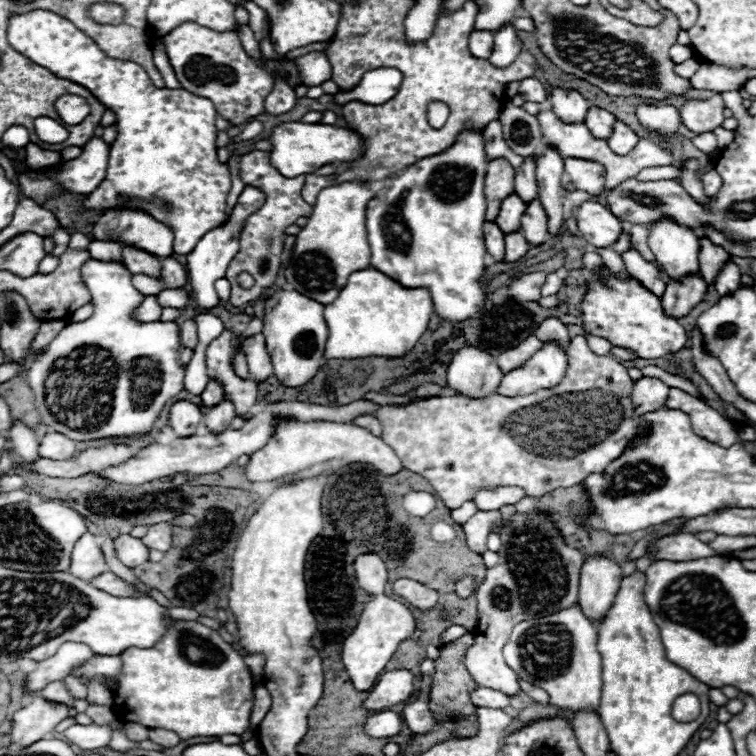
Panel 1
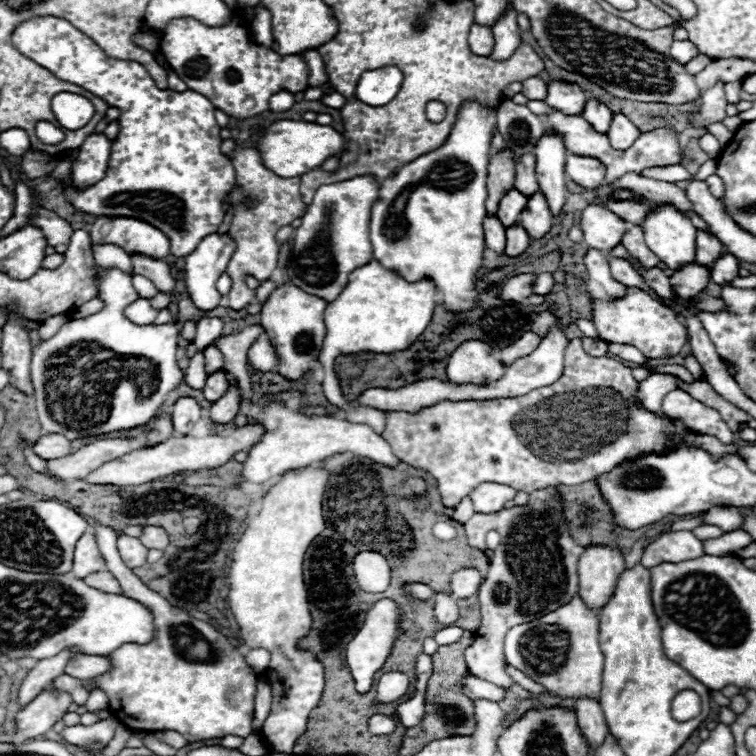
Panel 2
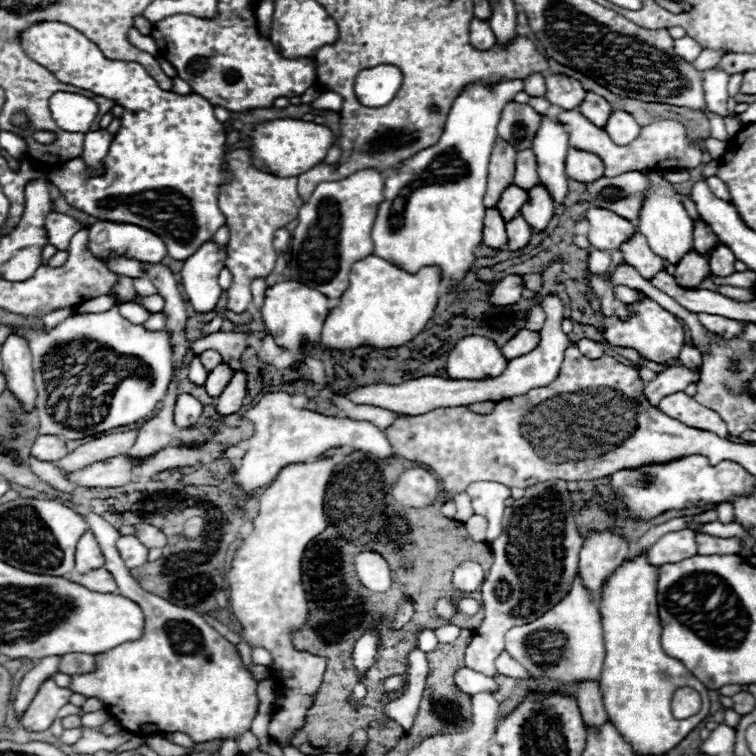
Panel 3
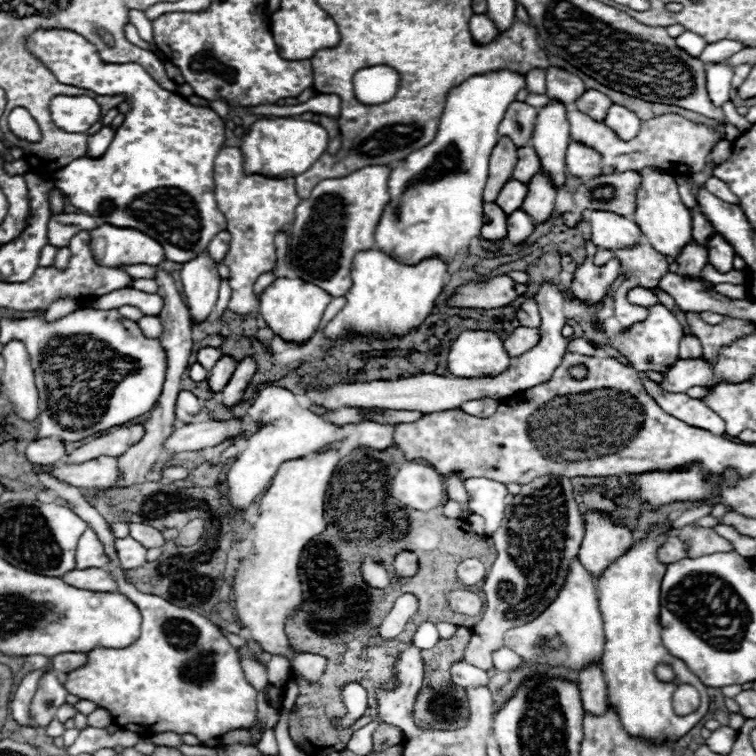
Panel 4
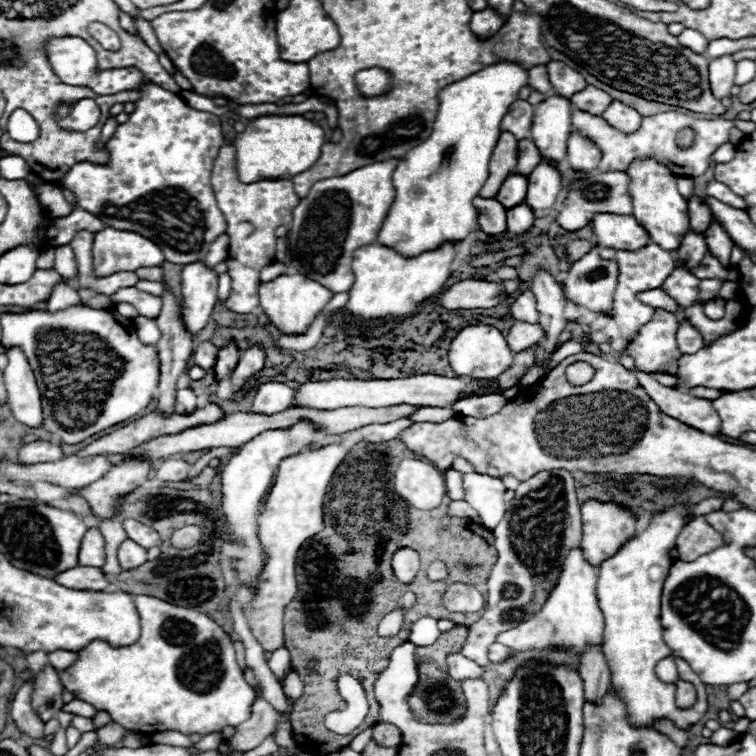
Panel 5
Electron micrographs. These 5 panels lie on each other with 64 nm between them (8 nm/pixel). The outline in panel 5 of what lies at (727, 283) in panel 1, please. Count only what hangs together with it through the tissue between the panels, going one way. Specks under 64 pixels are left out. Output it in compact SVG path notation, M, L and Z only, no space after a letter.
M712 222L704 236L706 236L706 246L708 246L710 254L716 256L724 268L730 268L730 252L734 246L730 236L718 226L718 222Z

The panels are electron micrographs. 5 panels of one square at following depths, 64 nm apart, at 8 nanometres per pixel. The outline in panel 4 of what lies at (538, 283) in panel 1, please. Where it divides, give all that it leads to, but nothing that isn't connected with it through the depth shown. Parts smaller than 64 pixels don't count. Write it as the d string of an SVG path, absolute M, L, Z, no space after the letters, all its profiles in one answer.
M498 276L488 282L470 282L456 290L456 294L448 300L448 306L500 308L518 298L514 284L516 282L510 276Z

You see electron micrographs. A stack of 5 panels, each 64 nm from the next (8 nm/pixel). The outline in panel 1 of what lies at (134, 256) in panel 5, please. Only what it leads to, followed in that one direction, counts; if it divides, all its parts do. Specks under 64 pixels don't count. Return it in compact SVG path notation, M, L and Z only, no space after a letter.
M126 208L108 210L94 224L92 238L106 240L110 236L114 240L122 240L126 244L146 248L146 252L160 258L174 254L172 230L142 210L126 210Z

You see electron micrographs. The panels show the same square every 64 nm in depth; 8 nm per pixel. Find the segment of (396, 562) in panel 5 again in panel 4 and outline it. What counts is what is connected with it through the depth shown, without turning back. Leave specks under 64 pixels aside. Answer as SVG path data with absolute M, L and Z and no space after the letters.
M400 552L396 556L394 568L402 578L412 578L416 574L416 570L418 570L418 558L412 552Z

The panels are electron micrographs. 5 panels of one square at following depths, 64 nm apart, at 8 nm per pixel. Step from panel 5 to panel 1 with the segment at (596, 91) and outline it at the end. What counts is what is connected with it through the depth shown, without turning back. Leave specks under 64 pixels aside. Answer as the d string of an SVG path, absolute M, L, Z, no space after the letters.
M590 108L586 114L586 126L590 132L602 140L608 140L612 136L612 126L614 126L614 116L602 108Z

